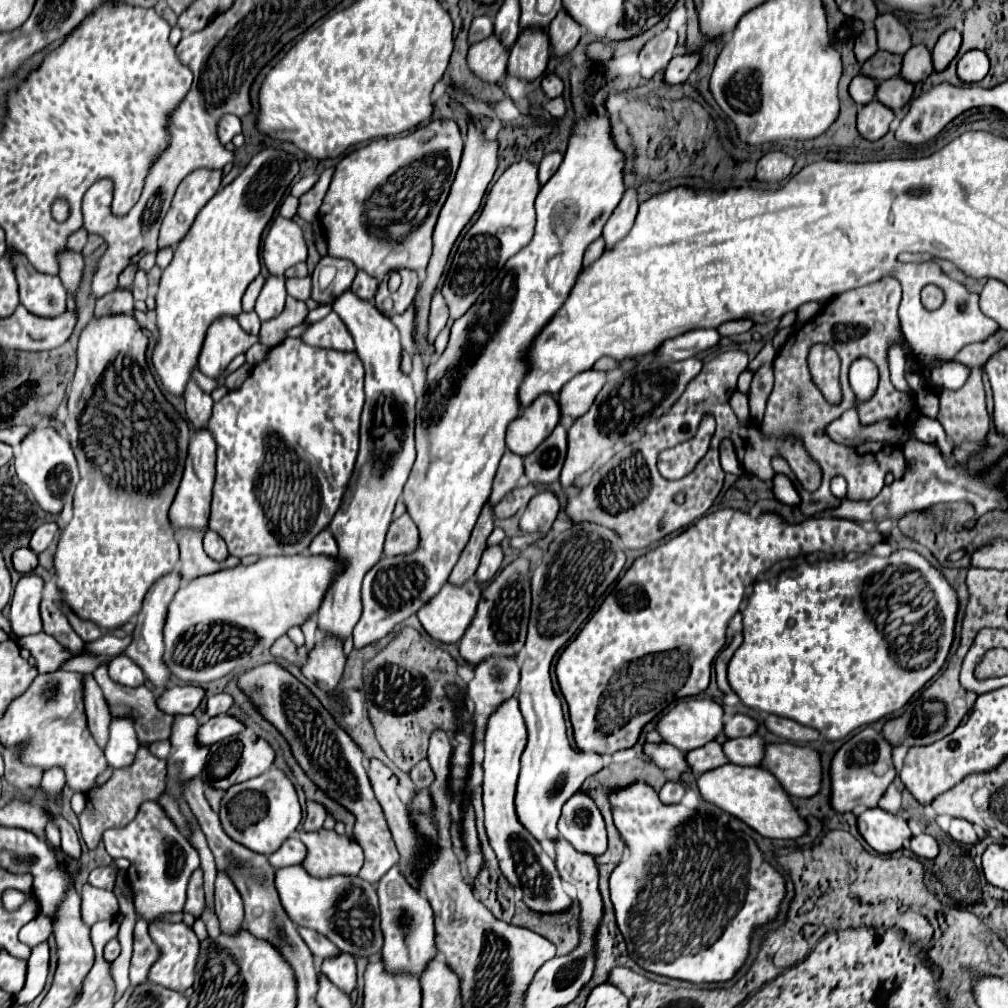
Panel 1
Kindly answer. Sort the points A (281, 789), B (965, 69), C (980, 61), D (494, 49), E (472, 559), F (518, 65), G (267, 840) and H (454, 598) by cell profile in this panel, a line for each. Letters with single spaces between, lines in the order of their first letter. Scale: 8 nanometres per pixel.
A G
B C
D
E
F
H

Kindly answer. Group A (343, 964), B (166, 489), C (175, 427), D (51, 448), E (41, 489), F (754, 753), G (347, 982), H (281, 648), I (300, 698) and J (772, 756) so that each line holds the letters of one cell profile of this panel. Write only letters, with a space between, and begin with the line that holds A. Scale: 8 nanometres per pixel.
A G
B C
D E
F
H
I
J

